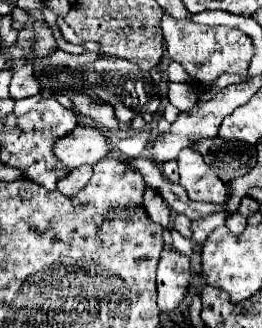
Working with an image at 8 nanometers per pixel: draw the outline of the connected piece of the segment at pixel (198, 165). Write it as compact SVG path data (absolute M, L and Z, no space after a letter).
M182 149L178 155L180 185L188 191L192 201L222 205L228 197L224 181L204 163L202 155L194 149Z

